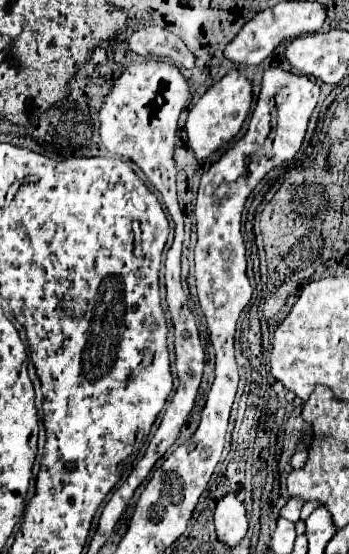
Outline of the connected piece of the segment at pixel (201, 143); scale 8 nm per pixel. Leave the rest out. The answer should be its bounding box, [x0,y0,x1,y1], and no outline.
[185,71,253,163]

